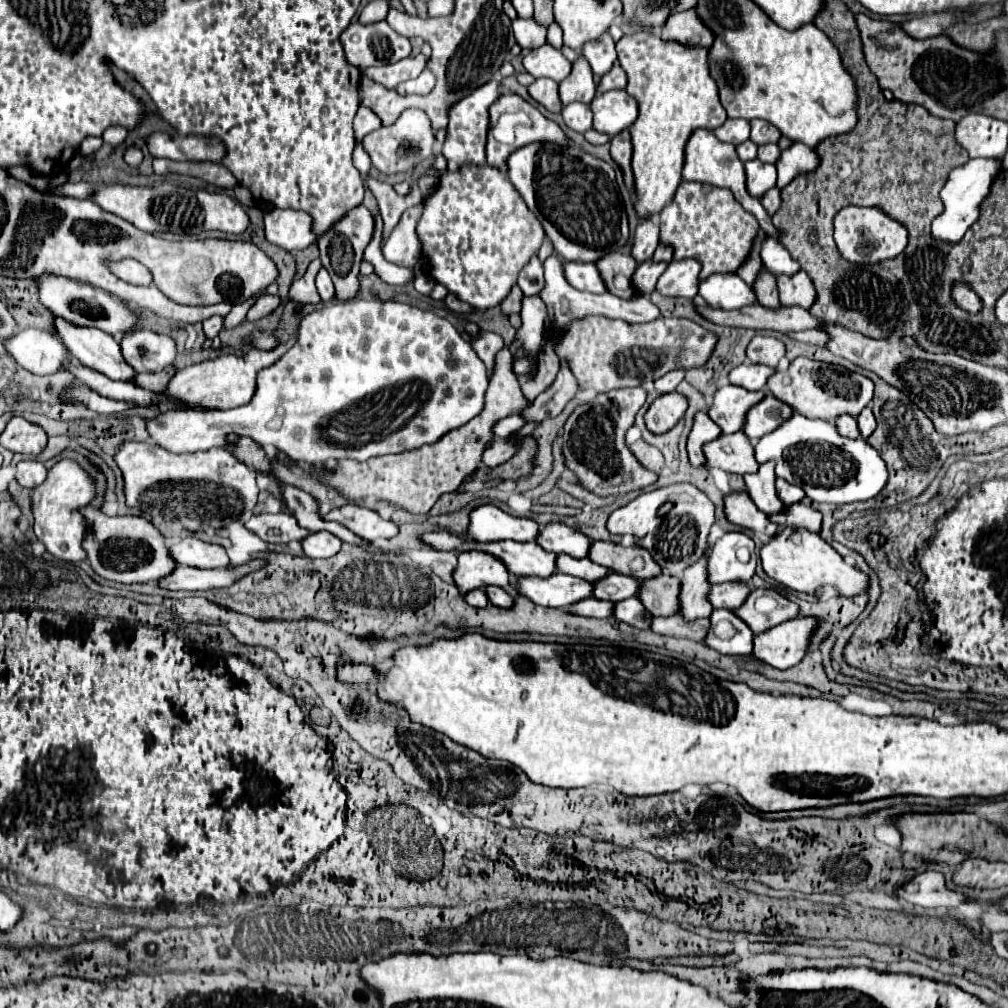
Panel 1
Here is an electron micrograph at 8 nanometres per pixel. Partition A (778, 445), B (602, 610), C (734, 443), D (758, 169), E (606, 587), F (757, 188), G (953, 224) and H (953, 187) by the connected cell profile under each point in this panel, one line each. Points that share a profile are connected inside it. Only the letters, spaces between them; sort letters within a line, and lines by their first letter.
A
B
C
D F
E
G H

